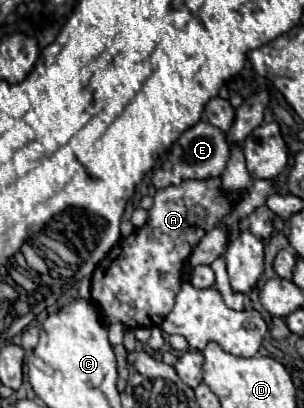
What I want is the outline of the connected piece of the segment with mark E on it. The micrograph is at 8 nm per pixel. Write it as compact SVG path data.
M200 120L196 126L188 128L170 148L166 160L162 162L162 166L154 172L152 176L152 184L156 188L166 188L170 184L180 184L182 180L194 178L194 180L204 180L204 178L212 178L212 176L220 176L226 168L226 162L230 158L230 144L226 134L208 124L206 120Z

